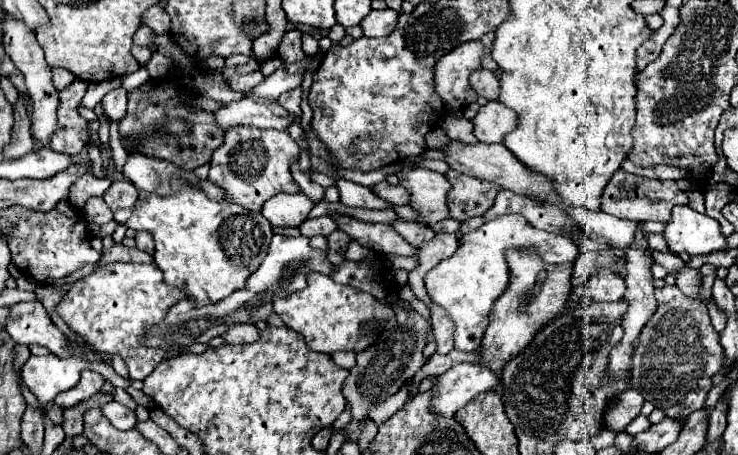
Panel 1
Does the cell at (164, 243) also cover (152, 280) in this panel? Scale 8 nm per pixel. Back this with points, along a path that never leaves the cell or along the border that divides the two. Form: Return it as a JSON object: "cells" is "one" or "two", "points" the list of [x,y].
{"cells":"two","points":[[152,264],[155,264],[162,271],[163,279],[169,285],[177,287],[177,289],[183,291],[183,293],[186,295],[186,298]]}

